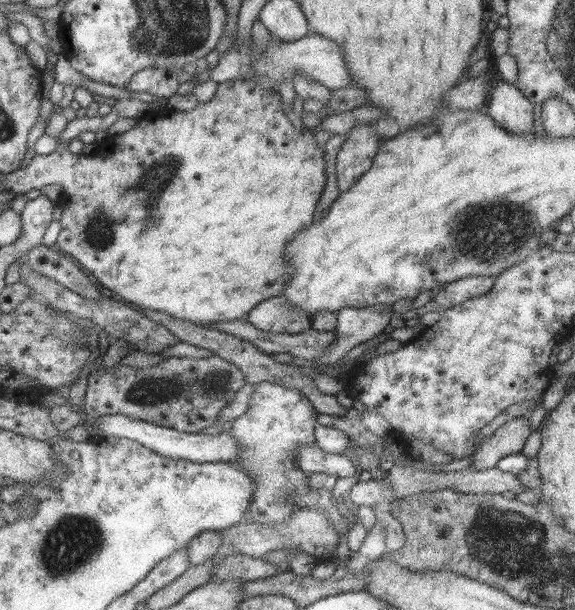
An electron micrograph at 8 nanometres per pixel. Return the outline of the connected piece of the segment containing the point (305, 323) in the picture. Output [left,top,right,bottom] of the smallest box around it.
[248,294,312,334]

